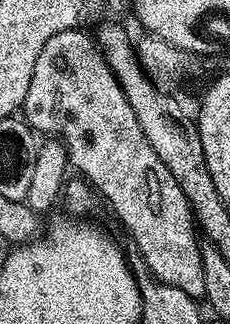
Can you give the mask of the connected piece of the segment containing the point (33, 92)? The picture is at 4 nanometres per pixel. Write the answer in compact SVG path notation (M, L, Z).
M69 29L52 35L52 39L44 43L44 51L40 51L40 59L36 59L32 83L28 83L28 95L22 104L24 120L39 134L46 133L42 135L53 135L60 139L66 148L70 165L78 168L83 173L79 174L101 196L103 193L110 200L119 223L130 232L138 248L137 256L146 264L152 277L160 283L168 283L168 287L180 287L180 291L192 298L205 298L200 233L188 199L184 199L180 183L172 179L172 171L168 171L168 167L160 163L160 155L152 151L152 143L148 143L148 138L144 136L140 119L136 119L136 111L132 111L116 75L112 75L108 63L103 59L95 38L88 34L81 29Z

